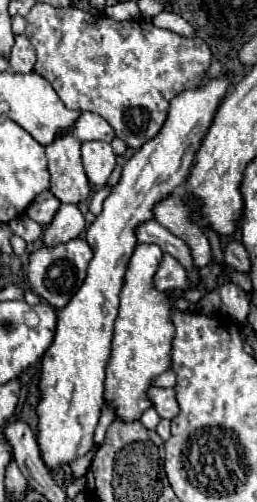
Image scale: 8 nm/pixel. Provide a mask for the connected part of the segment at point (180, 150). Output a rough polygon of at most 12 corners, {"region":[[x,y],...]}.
{"region":[[228,79],[184,91],[88,227],[42,357],[38,445],[86,455],[134,227],[186,181]]}

